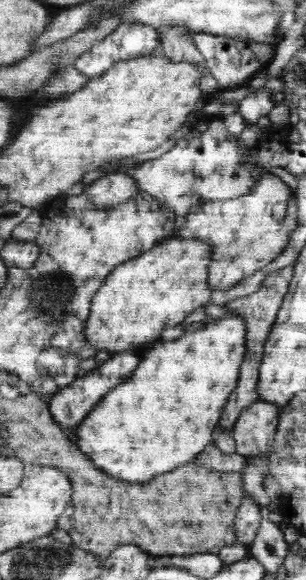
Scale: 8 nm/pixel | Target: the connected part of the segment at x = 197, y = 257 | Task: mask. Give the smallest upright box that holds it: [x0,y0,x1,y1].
[87,238,215,351]

